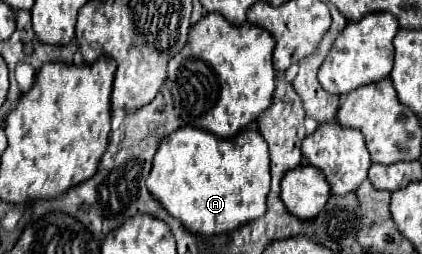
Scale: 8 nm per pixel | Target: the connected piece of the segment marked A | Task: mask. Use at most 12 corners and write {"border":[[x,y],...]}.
{"border":[[257,129],[165,137],[147,189],[193,235],[265,213]]}

